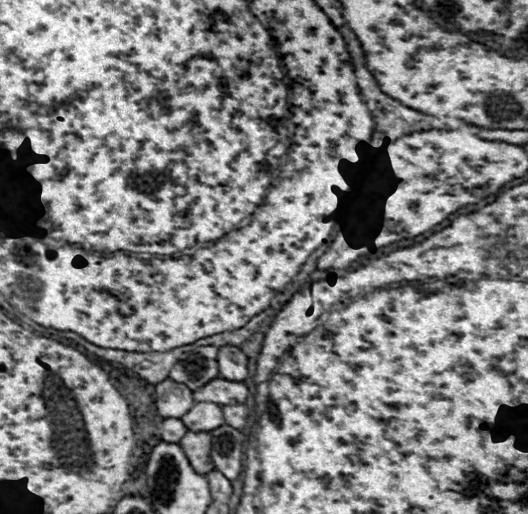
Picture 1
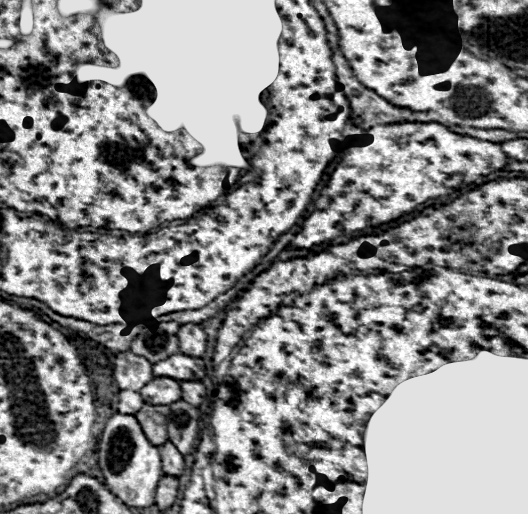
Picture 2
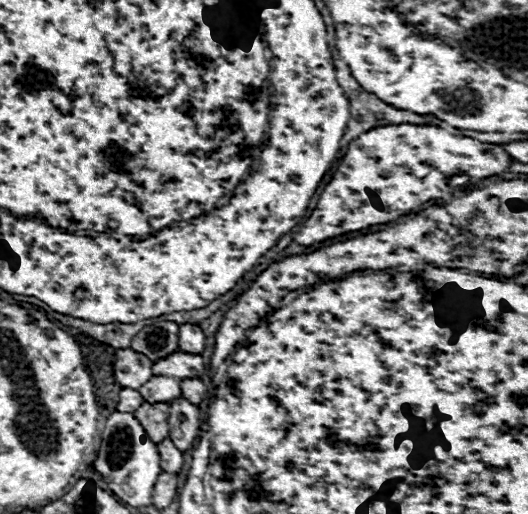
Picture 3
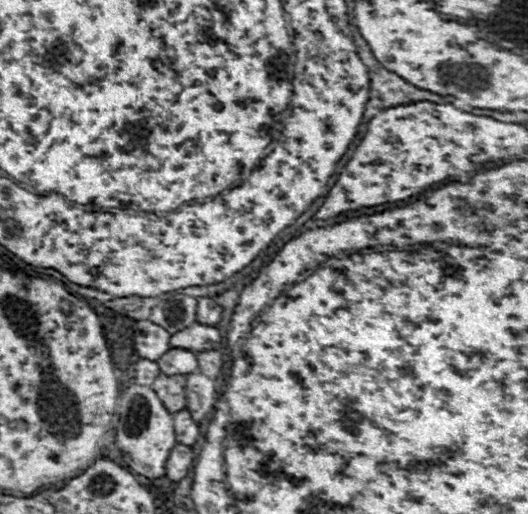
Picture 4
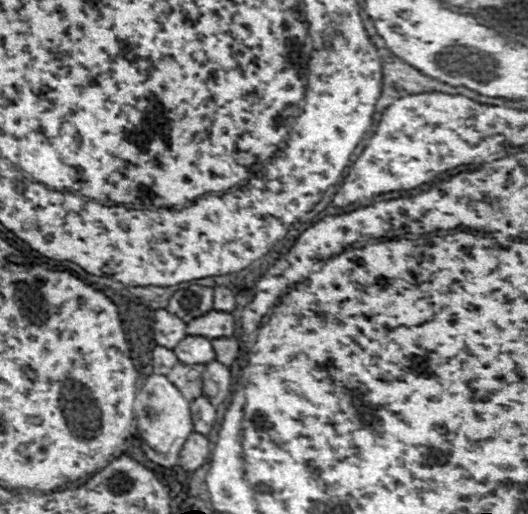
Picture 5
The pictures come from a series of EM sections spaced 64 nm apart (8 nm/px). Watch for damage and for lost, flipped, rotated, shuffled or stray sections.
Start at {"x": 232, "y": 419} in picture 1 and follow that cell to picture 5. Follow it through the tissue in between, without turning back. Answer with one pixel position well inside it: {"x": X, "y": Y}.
{"x": 226, "y": 350}

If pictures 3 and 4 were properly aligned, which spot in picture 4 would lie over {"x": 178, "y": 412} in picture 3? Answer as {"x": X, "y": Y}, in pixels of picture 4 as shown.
{"x": 195, "y": 387}

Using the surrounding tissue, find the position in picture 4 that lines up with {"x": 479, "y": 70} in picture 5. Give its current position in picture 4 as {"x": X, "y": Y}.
{"x": 466, "y": 83}

